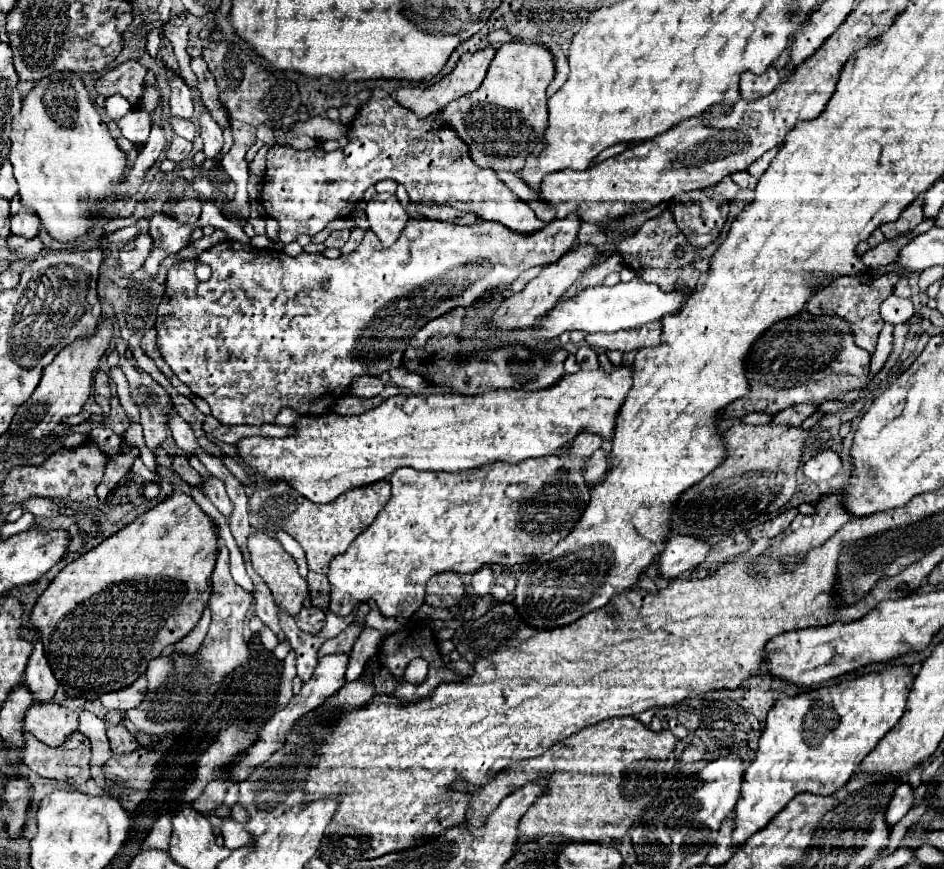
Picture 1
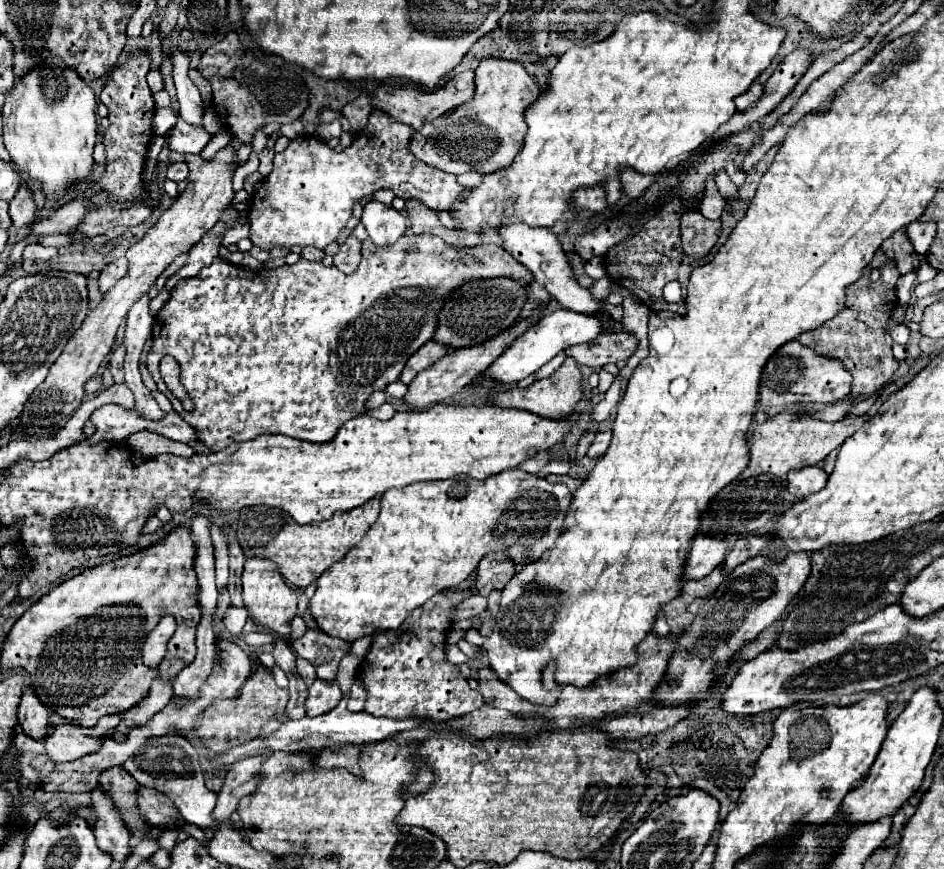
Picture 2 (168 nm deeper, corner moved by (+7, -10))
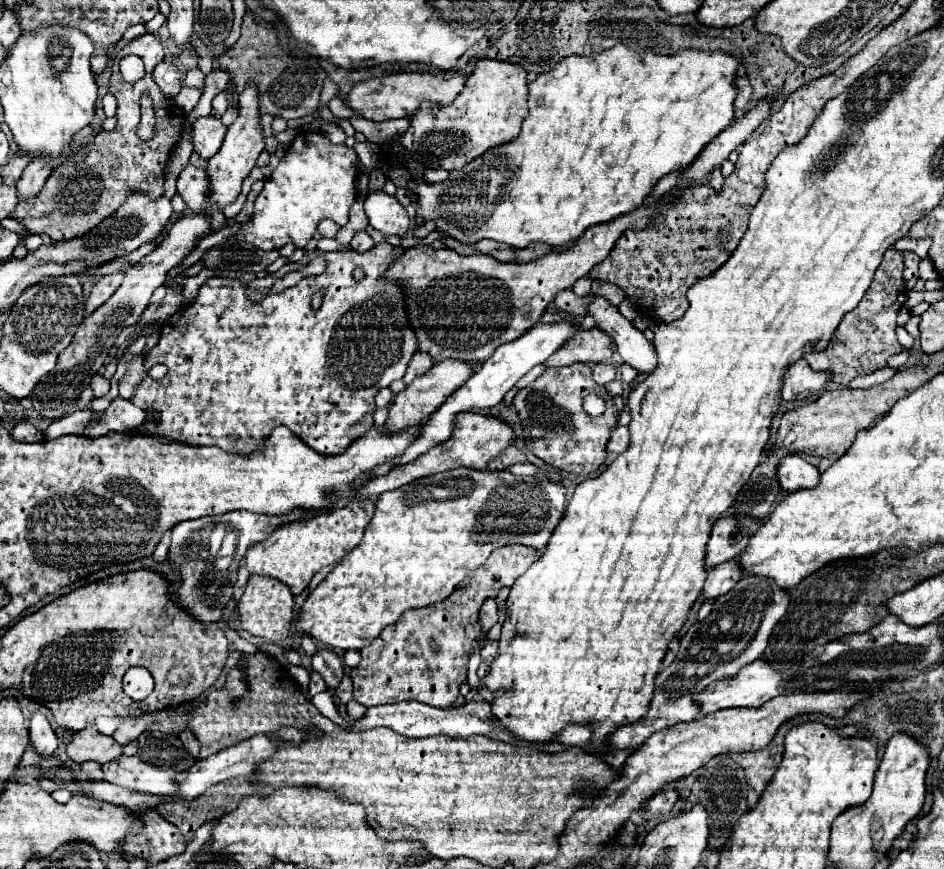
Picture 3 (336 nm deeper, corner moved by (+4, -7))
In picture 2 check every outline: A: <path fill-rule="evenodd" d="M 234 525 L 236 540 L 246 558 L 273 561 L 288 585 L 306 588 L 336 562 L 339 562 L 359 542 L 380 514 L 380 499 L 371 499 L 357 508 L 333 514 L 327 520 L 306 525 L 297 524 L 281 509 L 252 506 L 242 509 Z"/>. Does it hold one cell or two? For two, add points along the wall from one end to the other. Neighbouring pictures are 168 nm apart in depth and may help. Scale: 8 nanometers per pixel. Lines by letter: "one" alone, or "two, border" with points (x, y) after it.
A: one

